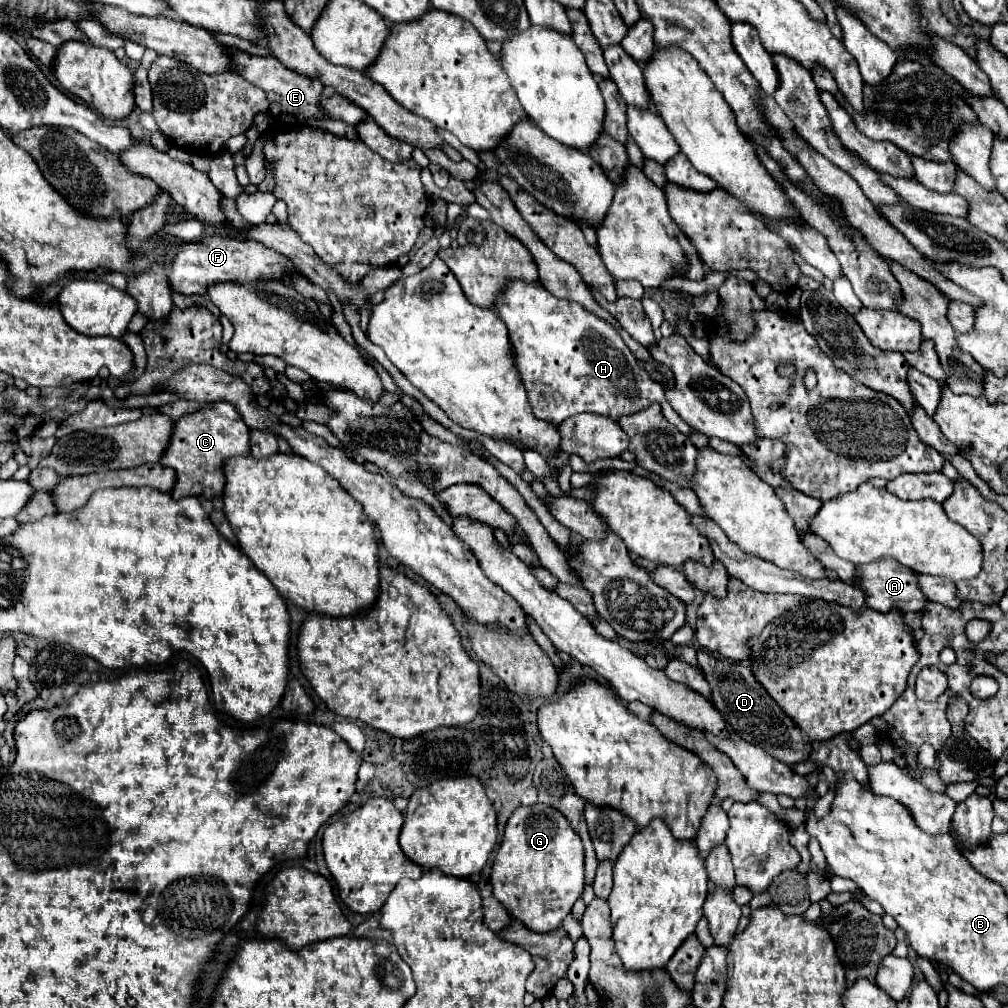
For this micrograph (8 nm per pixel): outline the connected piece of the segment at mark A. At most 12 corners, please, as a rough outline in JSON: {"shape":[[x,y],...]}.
{"shape":[[894,562],[858,568],[870,608],[924,614],[914,570]]}

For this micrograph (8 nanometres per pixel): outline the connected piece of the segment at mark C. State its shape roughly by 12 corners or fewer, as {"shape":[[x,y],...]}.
{"shape":[[230,402],[184,414],[162,464],[172,498],[222,498],[224,462],[250,454]]}

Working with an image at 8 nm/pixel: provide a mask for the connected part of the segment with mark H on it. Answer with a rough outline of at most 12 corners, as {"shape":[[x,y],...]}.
{"shape":[[514,280],[496,310],[536,418],[618,422],[658,402],[622,338]]}

